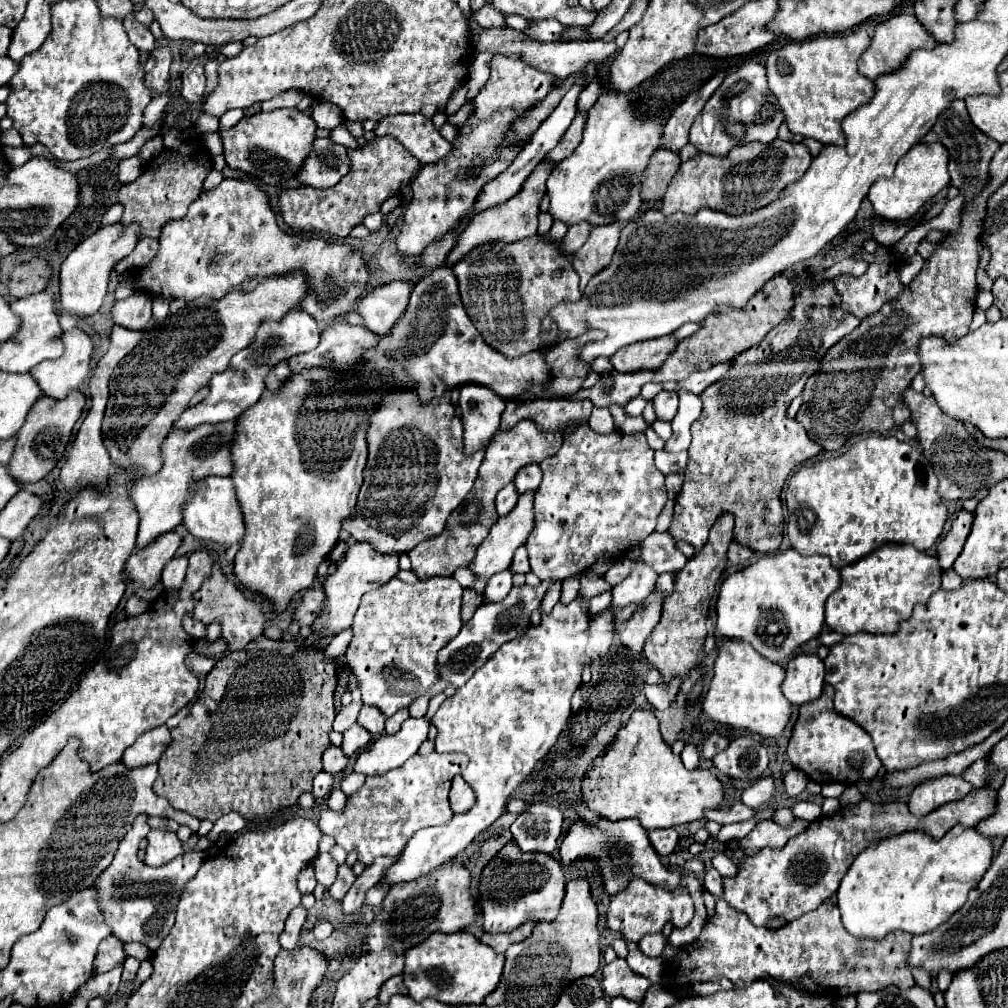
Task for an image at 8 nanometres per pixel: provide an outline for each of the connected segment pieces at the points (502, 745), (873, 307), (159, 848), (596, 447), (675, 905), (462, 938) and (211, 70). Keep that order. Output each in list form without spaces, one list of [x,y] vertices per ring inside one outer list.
[[[573,600],[569,606],[557,604],[549,616],[541,616],[541,624],[537,628],[529,626],[523,638],[519,638],[519,642],[513,640],[503,644],[503,648],[495,652],[463,688],[459,688],[451,698],[447,698],[439,706],[437,714],[431,720],[439,732],[435,738],[437,752],[463,752],[469,756],[469,764],[461,776],[475,788],[477,802],[469,812],[455,814],[453,820],[445,826],[419,830],[407,842],[399,860],[385,870],[385,876],[379,880],[381,886],[391,888],[395,884],[427,876],[433,868],[443,866],[459,852],[463,852],[469,846],[469,842],[475,840],[475,836],[485,832],[503,814],[511,792],[531,774],[537,760],[541,760],[551,750],[559,734],[565,730],[571,716],[569,700],[573,692],[581,686],[583,666],[587,666],[599,656],[605,656],[611,642],[613,642],[611,610],[605,610],[597,614],[595,620],[591,620],[591,614],[583,610],[579,600]]]
[[[877,244],[877,250],[875,250],[875,262],[869,264],[867,272],[863,276],[853,276],[853,274],[837,274],[835,278],[831,278],[835,290],[837,290],[837,296],[839,296],[839,304],[831,308],[831,316],[835,316],[835,320],[843,320],[845,314],[853,314],[857,316],[859,320],[879,312],[879,308],[889,302],[889,300],[895,300],[899,296],[899,292],[903,292],[903,284],[899,280],[899,270],[901,266],[905,264],[903,256],[899,256],[897,260],[897,254],[893,252],[891,254],[891,248],[889,246],[883,246],[883,244]]]
[[[151,830],[147,834],[149,846],[145,852],[145,864],[159,868],[171,862],[175,856],[183,854],[183,844],[177,840],[175,832],[171,830]]]
[[[587,424],[573,430],[563,438],[561,450],[541,462],[543,482],[535,492],[533,514],[535,524],[527,538],[527,552],[531,562],[531,572],[541,580],[565,580],[583,572],[587,564],[595,560],[595,556],[603,552],[627,552],[627,548],[639,546],[657,524],[657,516],[667,502],[665,492],[665,476],[653,464],[653,450],[649,448],[645,434],[637,432],[633,436],[611,432],[597,434]]]
[[[633,878],[627,890],[619,892],[619,896],[611,896],[611,904],[607,908],[607,928],[613,932],[621,932],[623,938],[631,942],[639,942],[645,934],[661,932],[667,920],[671,920],[673,926],[683,928],[691,920],[691,916],[693,916],[693,900],[685,888],[669,892],[665,888],[651,886],[641,878]]]
[[[435,932],[419,946],[409,948],[405,954],[403,978],[409,994],[421,1002],[425,998],[435,998],[443,1004],[481,1004],[487,994],[491,994],[501,978],[505,956],[495,954],[469,932]]]
[[[215,58],[207,60],[207,64],[205,64],[205,76],[207,76],[207,90],[205,90],[205,98],[207,98],[207,94],[217,86],[217,66],[219,66],[219,62],[217,62]]]

